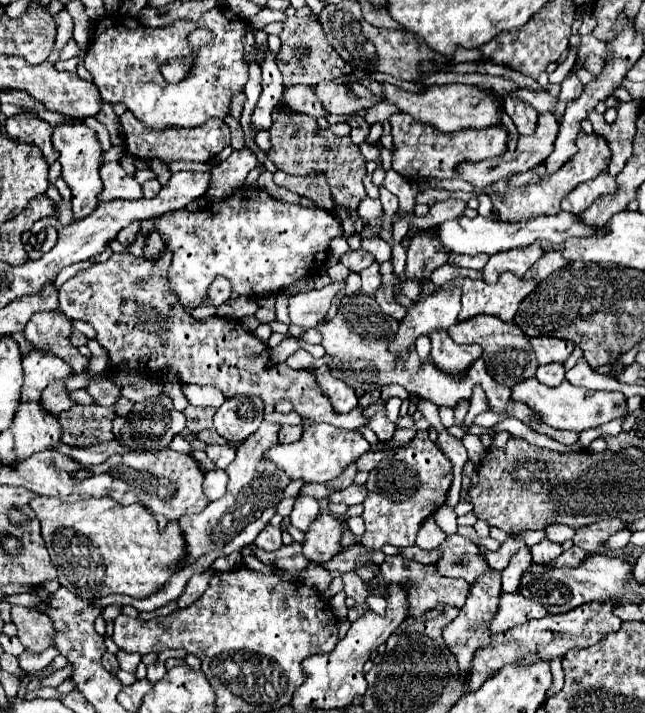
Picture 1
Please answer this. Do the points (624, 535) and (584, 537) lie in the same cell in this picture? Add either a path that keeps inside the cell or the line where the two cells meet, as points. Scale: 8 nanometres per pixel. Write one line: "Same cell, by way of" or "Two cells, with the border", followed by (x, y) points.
Two cells, with the border (606, 552), (605, 542), (607, 542), (608, 538), (616, 534), (620, 530), (626, 528)

